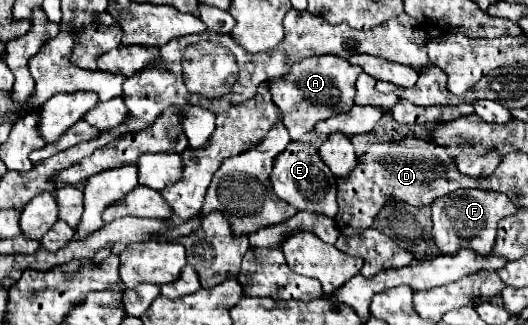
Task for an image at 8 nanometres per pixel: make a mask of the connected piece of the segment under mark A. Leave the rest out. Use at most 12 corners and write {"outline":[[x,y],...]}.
{"outline":[[340,56],[308,58],[272,80],[296,142],[348,112],[364,70]]}

